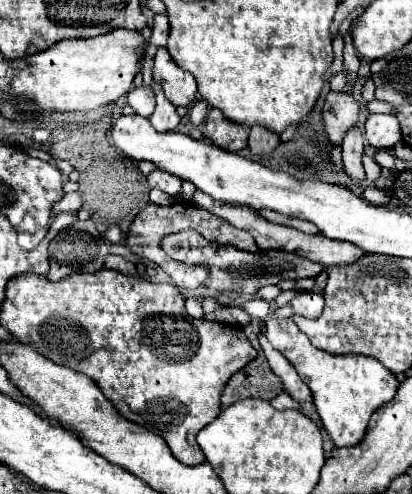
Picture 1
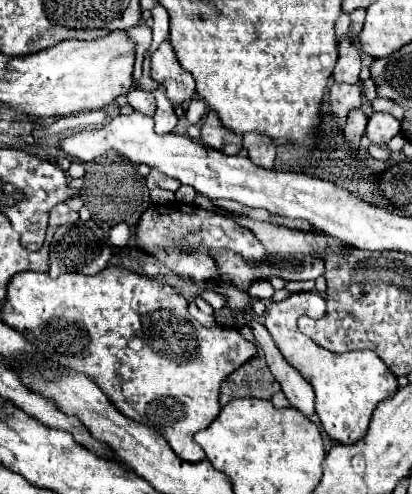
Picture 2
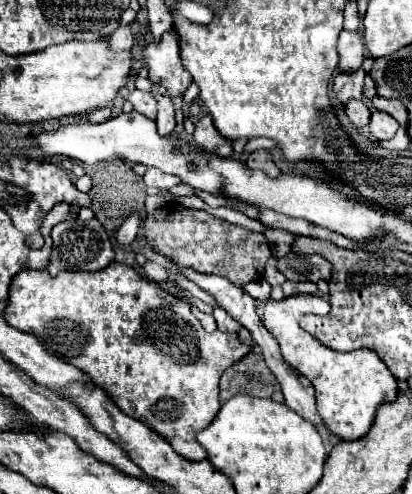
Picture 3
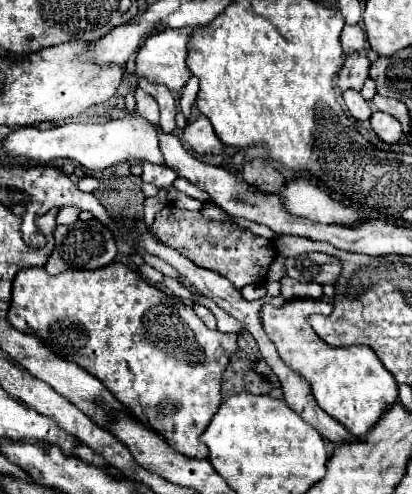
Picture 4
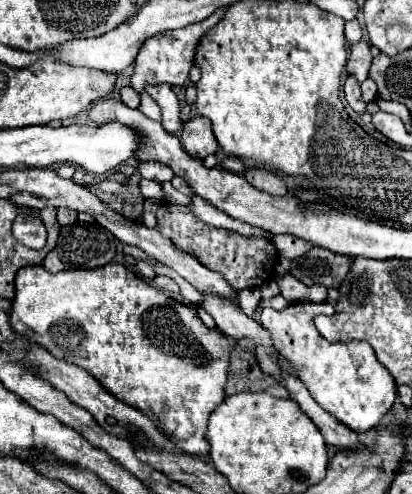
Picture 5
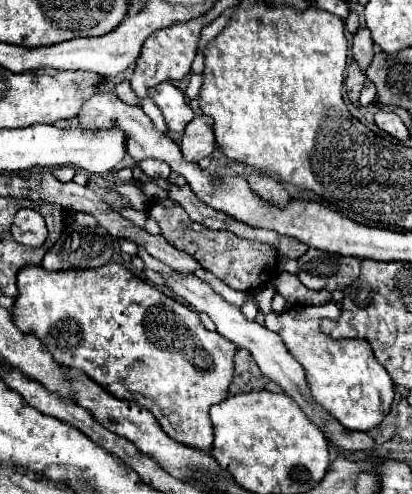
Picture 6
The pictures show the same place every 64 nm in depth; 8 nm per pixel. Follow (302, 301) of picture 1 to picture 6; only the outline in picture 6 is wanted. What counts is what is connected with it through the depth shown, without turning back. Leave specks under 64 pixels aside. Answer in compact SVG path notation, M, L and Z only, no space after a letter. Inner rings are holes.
M334 302L324 306L292 306L282 314L268 312L264 316L264 326L276 332L288 352L296 362L302 364L306 372L306 384L314 396L314 400L344 428L348 430L372 430L382 422L382 418L390 412L390 404L394 400L394 382L386 368L374 358L374 352L366 340L360 338L342 338L332 340L324 332L320 332L320 318L336 320L340 316L340 308Z

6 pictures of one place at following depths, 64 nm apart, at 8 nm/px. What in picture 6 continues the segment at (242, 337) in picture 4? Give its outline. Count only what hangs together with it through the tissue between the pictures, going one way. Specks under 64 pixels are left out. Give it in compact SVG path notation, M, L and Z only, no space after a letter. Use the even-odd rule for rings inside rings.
M238 348L236 356L234 356L234 380L228 388L230 394L262 390L266 386L266 382L268 382L268 378L260 372L252 354L246 348Z

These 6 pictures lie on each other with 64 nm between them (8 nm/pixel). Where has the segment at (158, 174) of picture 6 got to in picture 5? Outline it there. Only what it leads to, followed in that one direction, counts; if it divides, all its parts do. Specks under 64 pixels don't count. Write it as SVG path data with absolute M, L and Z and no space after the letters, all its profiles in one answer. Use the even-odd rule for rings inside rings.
M144 160L144 162L140 162L140 164L138 164L138 170L140 170L142 178L154 180L154 182L158 182L158 184L168 182L168 180L174 178L174 172L172 172L168 166L164 166L164 164L160 164L160 162L154 162L154 160Z

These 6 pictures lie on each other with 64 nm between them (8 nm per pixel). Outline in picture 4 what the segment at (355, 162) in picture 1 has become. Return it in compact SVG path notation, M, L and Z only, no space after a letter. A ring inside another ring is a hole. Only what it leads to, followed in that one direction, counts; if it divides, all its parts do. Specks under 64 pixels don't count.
M344 92L344 104L356 120L368 120L372 114L370 104L360 96L360 92Z

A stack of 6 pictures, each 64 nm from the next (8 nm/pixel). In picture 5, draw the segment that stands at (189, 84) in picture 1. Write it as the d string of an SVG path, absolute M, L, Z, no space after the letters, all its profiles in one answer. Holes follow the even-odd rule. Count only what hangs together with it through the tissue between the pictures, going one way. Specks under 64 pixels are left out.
M226 8L216 10L216 14L212 14L208 20L204 22L196 22L192 26L186 26L182 30L172 30L168 32L166 38L150 38L144 42L144 46L140 48L136 60L134 60L134 74L132 74L132 88L136 92L142 92L146 84L170 84L170 86L180 86L186 82L188 72L194 64L194 48L198 44L198 40L202 38L202 34L206 30L210 30L212 26L218 24L218 20L224 16Z

